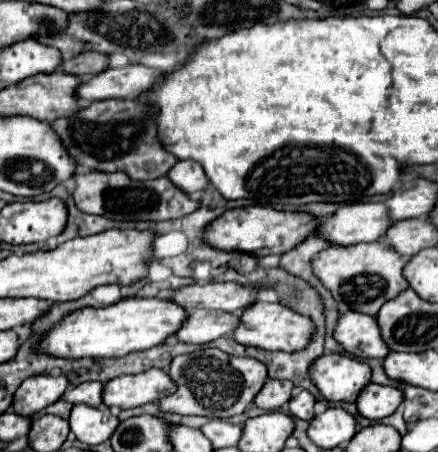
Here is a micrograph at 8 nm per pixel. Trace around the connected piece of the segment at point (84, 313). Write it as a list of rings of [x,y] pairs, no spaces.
[[[126,298],[108,308],[82,308],[66,316],[40,342],[40,350],[58,354],[60,358],[112,358],[130,352],[148,350],[172,338],[188,318],[188,312],[172,302],[160,298]]]

